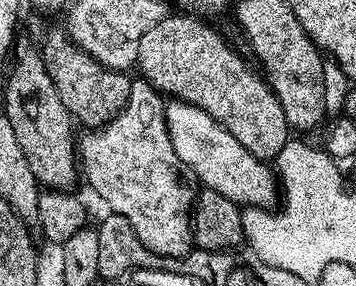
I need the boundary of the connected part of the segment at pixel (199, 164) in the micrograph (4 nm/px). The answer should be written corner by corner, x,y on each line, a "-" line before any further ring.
172,99
164,106
164,122
174,155
178,155
180,164
195,180
197,177
201,181
199,184
203,188
218,191
218,195
226,195
226,199
241,207
267,209
275,197
277,200
277,174
265,162
250,155
250,151
246,151
246,147
242,147
242,143
238,143
226,127
206,115
206,111
185,101

